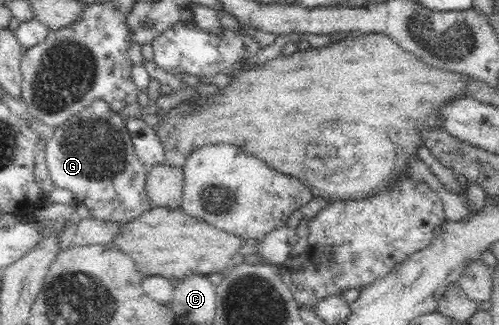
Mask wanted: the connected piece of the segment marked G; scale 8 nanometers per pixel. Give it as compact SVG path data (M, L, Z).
M105 101L95 103L69 117L61 126L54 128L52 136L46 141L45 159L54 186L71 191L74 198L85 205L95 219L125 224L153 208L152 200L146 192L148 169L134 152L125 116L112 111Z

